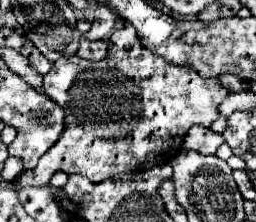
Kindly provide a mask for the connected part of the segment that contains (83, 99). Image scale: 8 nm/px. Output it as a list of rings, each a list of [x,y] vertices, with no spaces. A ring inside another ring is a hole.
[[[128,21],[125,22],[121,29],[115,30],[109,38],[109,48],[107,48],[107,56],[103,60],[85,60],[85,58],[79,58],[79,56],[69,56],[69,58],[59,58],[53,68],[49,70],[49,74],[43,76],[43,94],[47,94],[51,100],[55,100],[57,104],[61,104],[61,108],[65,110],[65,130],[61,132],[59,140],[41,156],[37,168],[33,170],[33,178],[21,178],[19,184],[21,186],[45,186],[49,184],[53,172],[57,170],[63,170],[67,174],[83,174],[87,176],[91,182],[103,182],[107,178],[113,178],[117,174],[123,174],[123,172],[137,172],[137,170],[149,170],[157,164],[167,164],[171,162],[179,152],[181,152],[181,144],[183,144],[183,138],[187,134],[187,130],[193,126],[193,124],[199,124],[199,126],[211,126],[213,120],[219,118],[219,104],[227,98],[227,90],[225,86],[219,82],[219,80],[205,80],[201,78],[195,70],[189,70],[189,68],[181,68],[181,66],[173,66],[169,62],[165,62],[163,58],[157,58],[155,54],[149,54],[149,50],[145,50],[139,40],[137,40],[137,33],[135,28]]]

